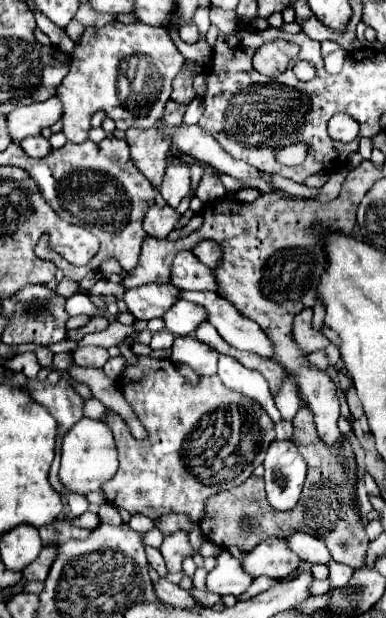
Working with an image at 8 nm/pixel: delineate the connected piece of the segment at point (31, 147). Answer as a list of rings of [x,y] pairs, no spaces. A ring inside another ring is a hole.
[[[42,135],[26,137],[26,139],[20,143],[20,147],[22,147],[30,157],[34,157],[34,159],[44,159],[44,157],[48,157],[50,151],[52,151],[48,139],[42,137]]]

